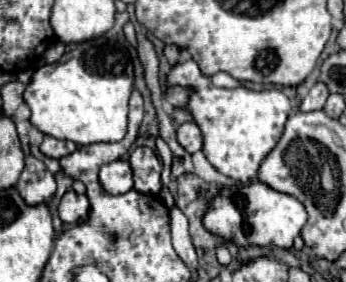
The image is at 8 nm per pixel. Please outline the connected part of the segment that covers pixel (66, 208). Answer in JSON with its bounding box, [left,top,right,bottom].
[57,189,89,225]

